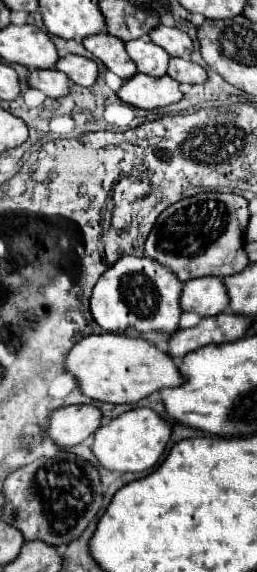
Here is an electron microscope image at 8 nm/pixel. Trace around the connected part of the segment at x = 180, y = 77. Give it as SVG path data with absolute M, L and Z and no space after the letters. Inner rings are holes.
M170 58L166 74L170 78L174 78L176 82L188 82L188 84L196 84L196 82L206 80L204 68L194 64L192 60L184 60L184 58Z

